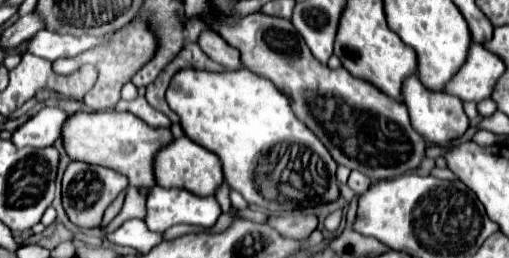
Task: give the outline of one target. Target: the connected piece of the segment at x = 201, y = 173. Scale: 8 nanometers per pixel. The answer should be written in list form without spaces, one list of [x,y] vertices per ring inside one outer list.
[[[188,137],[170,141],[170,145],[162,147],[154,155],[154,179],[156,179],[156,185],[160,187],[178,187],[178,189],[186,189],[190,193],[202,195],[202,197],[214,195],[216,187],[224,181],[218,157],[210,153],[208,149],[200,147],[198,143],[190,141]]]

